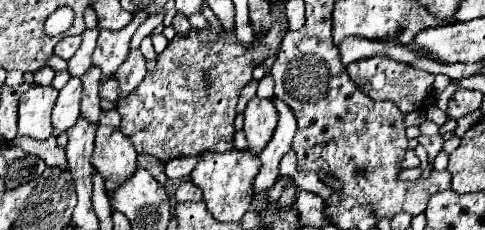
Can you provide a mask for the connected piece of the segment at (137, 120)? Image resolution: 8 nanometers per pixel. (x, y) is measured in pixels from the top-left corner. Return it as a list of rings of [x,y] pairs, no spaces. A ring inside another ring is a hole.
[[[281,16],[279,22],[273,22],[271,30],[255,40],[255,46],[249,50],[241,48],[235,34],[223,32],[223,36],[219,36],[211,28],[209,34],[191,30],[189,36],[175,36],[159,54],[155,70],[147,72],[143,82],[125,102],[119,102],[117,108],[123,118],[121,130],[131,140],[137,154],[151,154],[161,162],[169,162],[205,150],[233,150],[233,120],[239,94],[251,80],[253,68],[261,64],[267,54],[279,50],[285,32],[285,16]],[[203,74],[209,74],[209,90]]]

